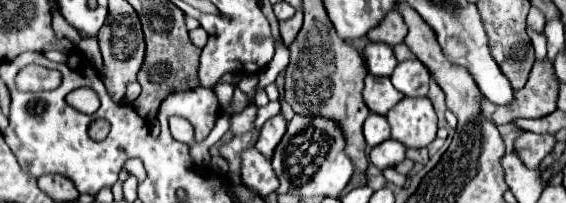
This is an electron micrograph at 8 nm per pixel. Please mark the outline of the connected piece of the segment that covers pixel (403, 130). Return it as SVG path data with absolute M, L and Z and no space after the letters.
M427 96L403 98L387 112L391 124L391 138L403 142L407 148L423 148L437 136L437 114Z

